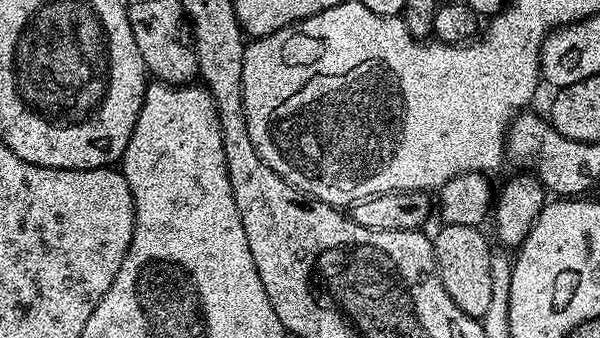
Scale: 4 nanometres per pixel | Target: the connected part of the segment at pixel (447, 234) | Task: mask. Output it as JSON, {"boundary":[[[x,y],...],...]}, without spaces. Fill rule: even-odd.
{"boundary":[[[441,224],[432,237],[436,256],[436,270],[446,287],[446,295],[466,311],[466,315],[480,319],[486,315],[491,294],[490,257],[493,246],[480,234],[477,227],[458,227]]]}

